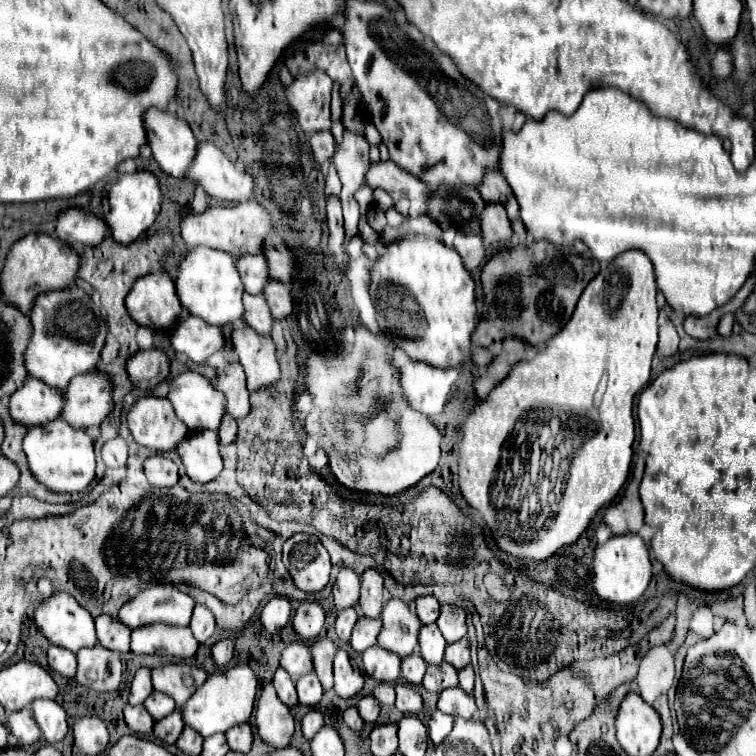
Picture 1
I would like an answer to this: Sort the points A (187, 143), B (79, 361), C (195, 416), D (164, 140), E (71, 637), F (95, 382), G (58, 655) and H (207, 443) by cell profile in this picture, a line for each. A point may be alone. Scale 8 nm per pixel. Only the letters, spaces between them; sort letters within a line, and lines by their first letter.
A D
B
C
E
F
G
H

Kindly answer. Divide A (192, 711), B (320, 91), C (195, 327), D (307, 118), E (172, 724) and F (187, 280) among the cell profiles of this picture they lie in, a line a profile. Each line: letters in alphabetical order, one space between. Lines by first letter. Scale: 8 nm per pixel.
A
B D
C
E
F

